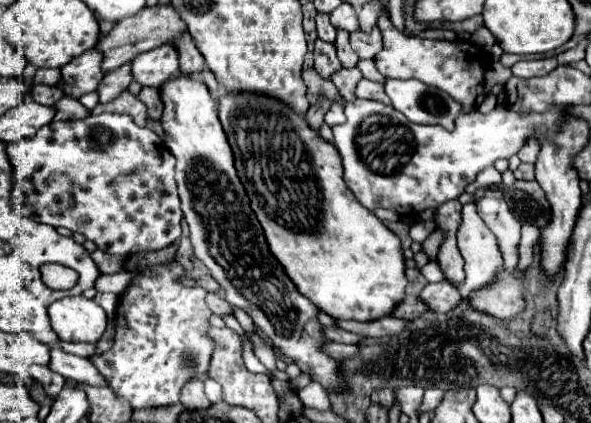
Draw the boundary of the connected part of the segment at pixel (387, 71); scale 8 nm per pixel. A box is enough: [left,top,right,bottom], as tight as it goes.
[375,18,483,112]

